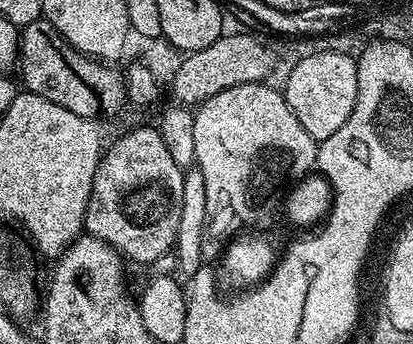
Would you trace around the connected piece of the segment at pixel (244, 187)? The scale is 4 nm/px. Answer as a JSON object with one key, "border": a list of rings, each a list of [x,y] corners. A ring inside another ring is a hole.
{"border":[[[248,82],[247,84],[239,84],[235,88],[227,88],[223,92],[219,92],[215,96],[211,96],[207,101],[200,103],[196,107],[194,118],[194,142],[195,154],[199,156],[196,159],[195,166],[201,170],[204,179],[204,187],[206,188],[206,220],[205,231],[202,234],[202,259],[209,260],[222,253],[227,243],[240,232],[244,226],[261,226],[273,213],[282,209],[286,199],[286,191],[308,175],[317,164],[317,147],[318,142],[311,136],[311,132],[307,132],[307,128],[303,128],[303,124],[299,124],[299,119],[295,117],[295,112],[291,112],[291,108],[287,104],[284,93],[280,89],[272,90],[269,84],[265,82]]]}

